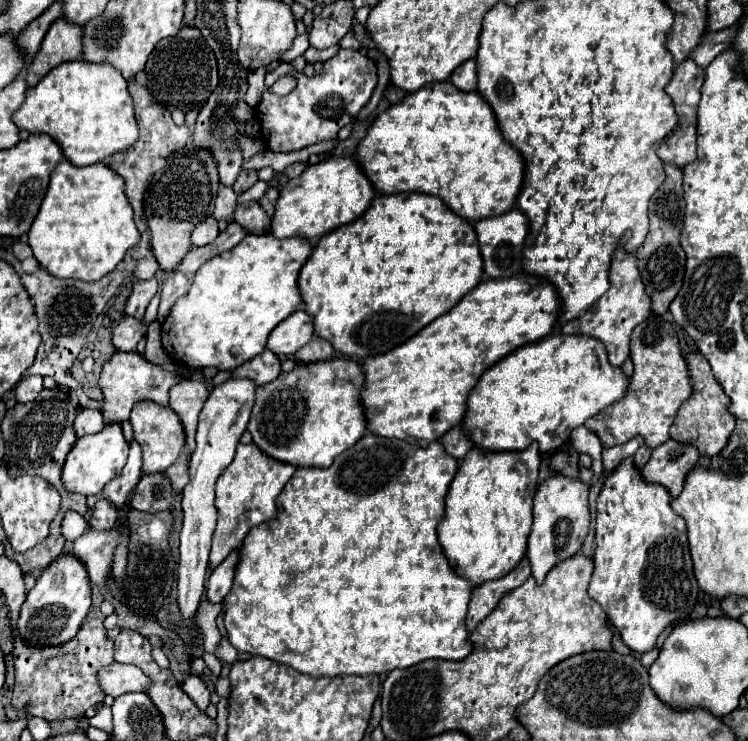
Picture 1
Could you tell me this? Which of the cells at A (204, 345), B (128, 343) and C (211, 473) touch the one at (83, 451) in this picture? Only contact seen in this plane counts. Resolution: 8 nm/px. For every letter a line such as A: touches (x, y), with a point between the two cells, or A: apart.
A: apart
B: apart
C: apart

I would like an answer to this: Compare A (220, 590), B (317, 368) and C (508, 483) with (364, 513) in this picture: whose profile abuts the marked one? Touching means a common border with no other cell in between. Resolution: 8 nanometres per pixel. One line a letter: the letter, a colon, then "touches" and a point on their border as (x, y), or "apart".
A: touches (234, 576)
B: touches (336, 457)
C: touches (437, 533)

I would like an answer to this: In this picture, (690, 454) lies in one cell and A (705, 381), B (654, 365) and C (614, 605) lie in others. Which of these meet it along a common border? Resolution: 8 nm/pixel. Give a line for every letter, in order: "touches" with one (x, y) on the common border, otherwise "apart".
A: touches (688, 444)
B: touches (662, 443)
C: touches (657, 483)

